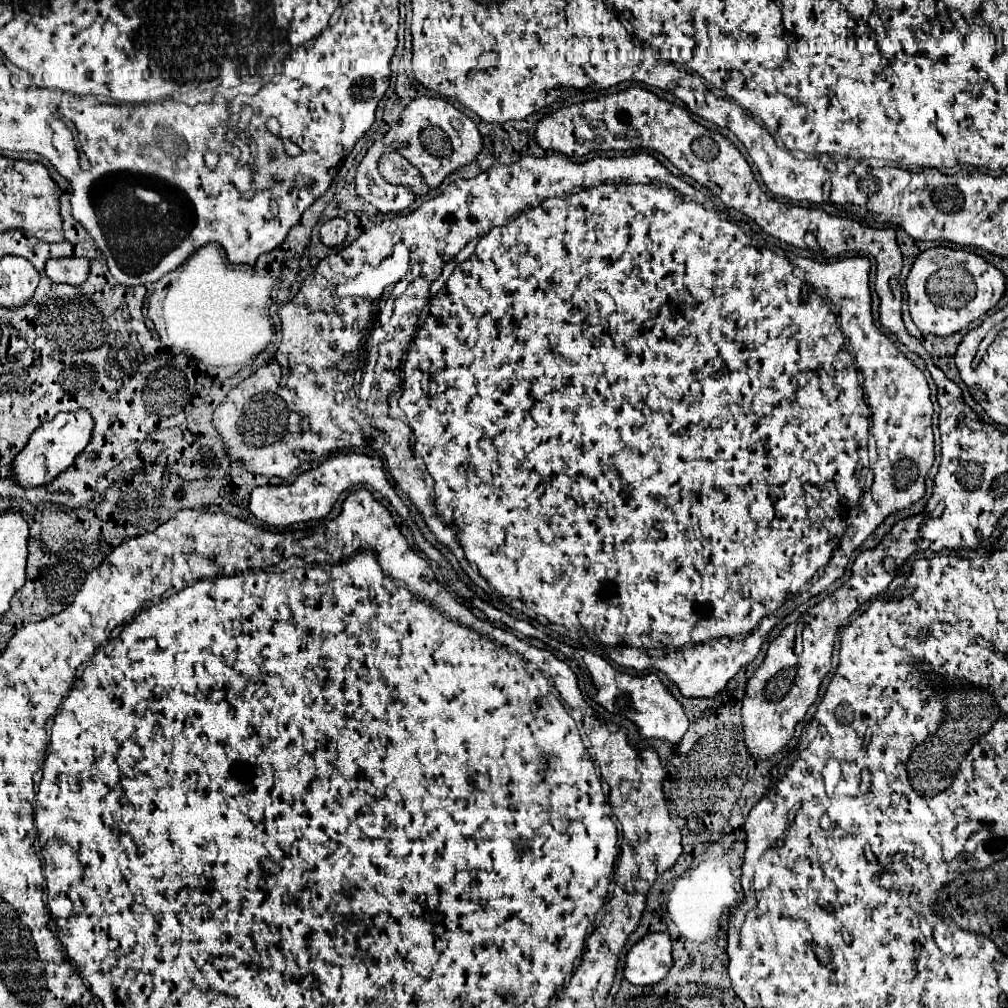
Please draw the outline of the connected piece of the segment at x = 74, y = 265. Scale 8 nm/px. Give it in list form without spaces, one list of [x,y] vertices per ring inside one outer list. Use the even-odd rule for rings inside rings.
[[[61,257],[49,259],[45,265],[45,275],[55,283],[69,283],[79,285],[87,279],[89,273],[89,259],[87,257]]]

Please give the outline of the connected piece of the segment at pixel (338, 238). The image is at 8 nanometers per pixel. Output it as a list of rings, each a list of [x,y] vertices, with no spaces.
[[[335,217],[335,219],[329,219],[327,223],[323,223],[321,227],[321,241],[327,245],[327,247],[337,247],[345,241],[347,237],[347,221],[341,219],[341,217]]]

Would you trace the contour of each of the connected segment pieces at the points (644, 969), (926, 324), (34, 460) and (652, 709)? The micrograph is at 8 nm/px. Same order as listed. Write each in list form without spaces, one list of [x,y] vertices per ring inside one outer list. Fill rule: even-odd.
[[[647,933],[637,941],[627,957],[623,977],[631,985],[655,985],[671,969],[671,939],[667,933]]]
[[[935,247],[923,251],[907,275],[909,313],[923,333],[947,337],[965,329],[971,321],[991,311],[1005,293],[1003,273],[983,257],[951,247]]]
[[[77,409],[71,413],[59,413],[53,421],[43,423],[29,439],[25,449],[15,457],[15,477],[23,487],[39,487],[51,483],[61,471],[73,465],[75,457],[87,447],[93,435],[95,421],[89,409]]]
[[[578,649],[577,652],[593,677],[593,685],[597,687],[595,701],[599,705],[603,705],[611,713],[619,713],[619,715],[625,715],[627,719],[631,719],[639,727],[641,737],[667,739],[667,741],[675,743],[685,735],[685,731],[689,727],[689,719],[683,713],[681,703],[669,693],[669,689],[661,683],[661,679],[655,673],[641,675],[641,677],[619,673],[601,655],[595,655],[584,649]]]

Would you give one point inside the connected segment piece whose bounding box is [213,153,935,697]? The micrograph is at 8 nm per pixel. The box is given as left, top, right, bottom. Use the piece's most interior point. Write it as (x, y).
(604, 391)

